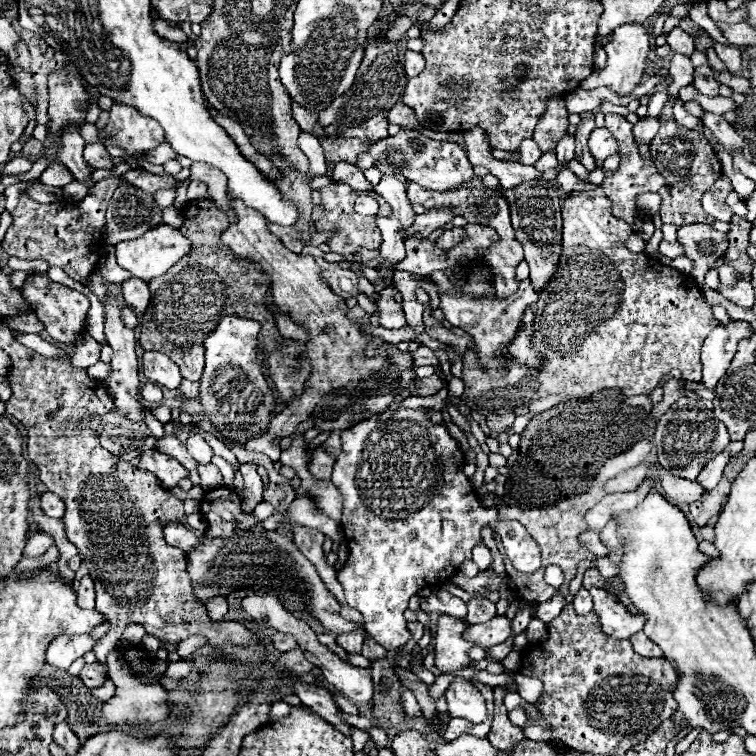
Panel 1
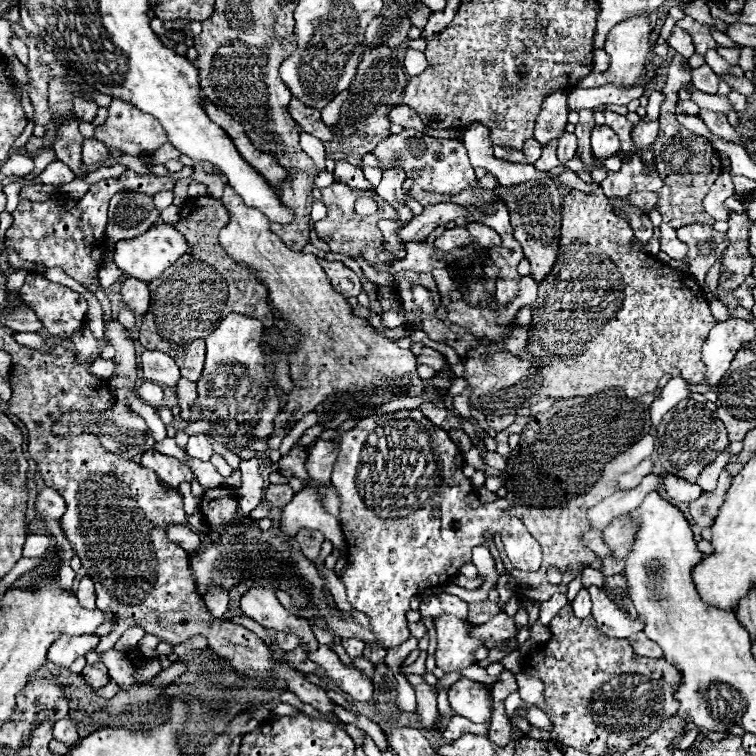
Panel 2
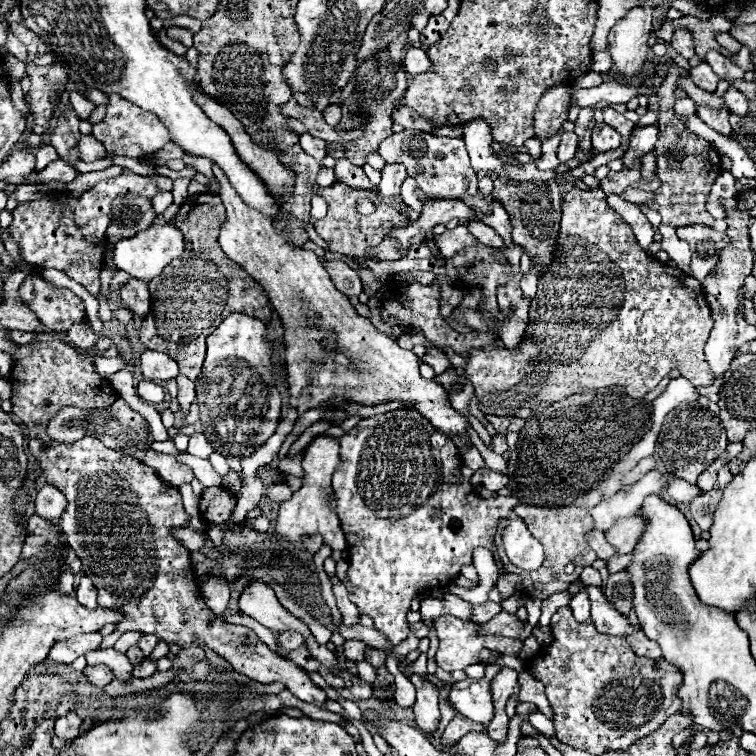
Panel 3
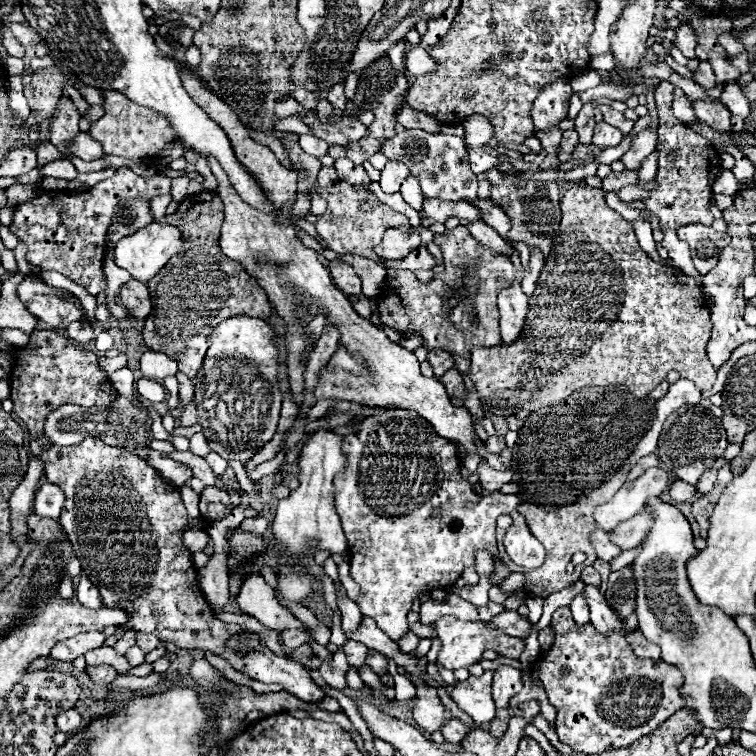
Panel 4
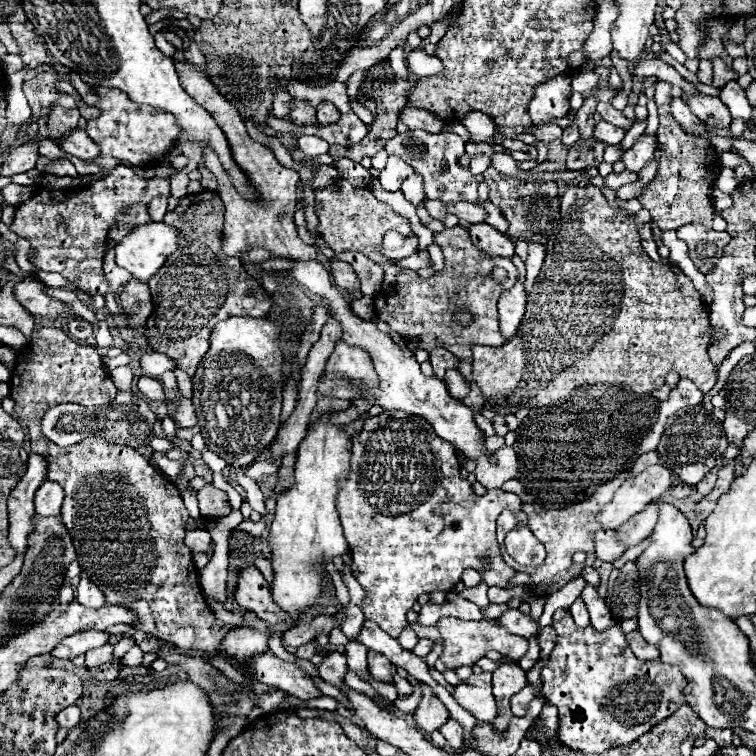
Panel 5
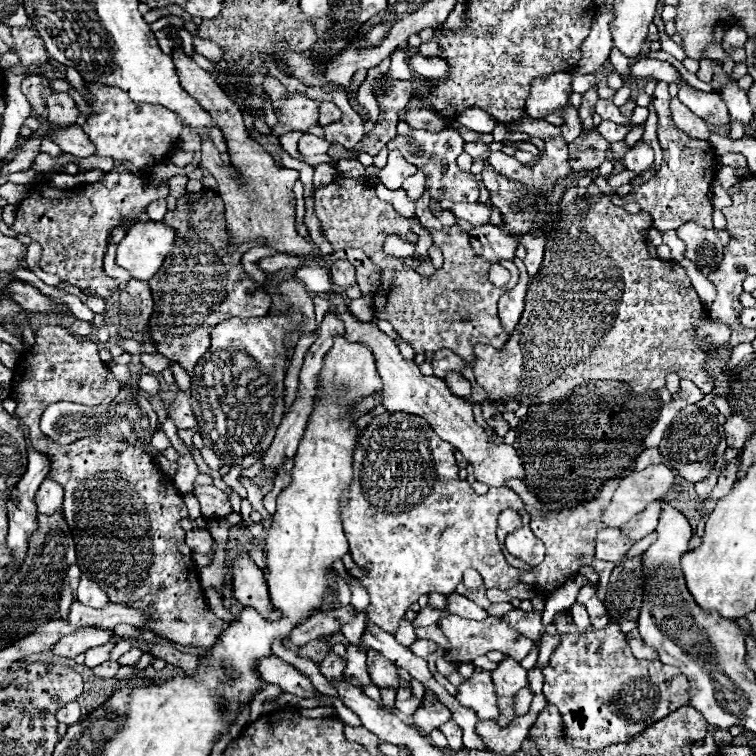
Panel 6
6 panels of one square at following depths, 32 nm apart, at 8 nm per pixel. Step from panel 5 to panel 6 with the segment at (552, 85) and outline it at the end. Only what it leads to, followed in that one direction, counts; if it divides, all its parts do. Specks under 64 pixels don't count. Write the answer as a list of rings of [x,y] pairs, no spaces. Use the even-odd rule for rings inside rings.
[[[550,74],[532,84],[530,98],[526,102],[526,114],[534,120],[544,120],[548,114],[562,116],[562,108],[568,104],[572,74]]]

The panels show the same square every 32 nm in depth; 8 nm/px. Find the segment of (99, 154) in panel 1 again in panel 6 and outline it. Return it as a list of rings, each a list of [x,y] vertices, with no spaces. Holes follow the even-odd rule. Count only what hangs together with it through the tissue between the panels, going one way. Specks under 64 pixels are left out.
[[[70,126],[56,132],[48,128],[48,138],[54,140],[62,148],[62,152],[72,154],[76,158],[94,156],[94,144],[90,142],[90,138],[86,138],[86,132],[80,126]]]

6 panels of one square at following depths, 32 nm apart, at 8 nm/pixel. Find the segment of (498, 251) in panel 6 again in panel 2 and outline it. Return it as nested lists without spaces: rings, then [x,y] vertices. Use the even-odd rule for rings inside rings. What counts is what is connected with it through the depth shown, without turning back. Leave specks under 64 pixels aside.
[[[474,222],[474,224],[468,224],[466,228],[468,228],[470,236],[472,236],[470,250],[476,250],[476,248],[490,248],[490,246],[500,244],[500,236],[498,236],[492,228],[488,228],[488,226],[484,226],[484,224],[476,224],[476,222]]]

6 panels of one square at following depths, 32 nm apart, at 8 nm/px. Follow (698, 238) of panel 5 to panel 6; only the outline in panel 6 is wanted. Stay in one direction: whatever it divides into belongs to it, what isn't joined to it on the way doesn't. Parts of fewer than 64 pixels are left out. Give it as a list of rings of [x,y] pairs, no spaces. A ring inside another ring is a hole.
[[[694,222],[682,224],[676,232],[678,238],[686,242],[686,258],[692,260],[702,274],[714,272],[730,236],[724,230],[710,230]]]

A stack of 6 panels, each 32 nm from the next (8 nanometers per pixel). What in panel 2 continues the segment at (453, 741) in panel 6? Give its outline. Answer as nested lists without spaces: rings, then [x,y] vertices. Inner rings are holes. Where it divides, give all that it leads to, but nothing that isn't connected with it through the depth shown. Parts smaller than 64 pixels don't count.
[[[454,716],[454,718],[448,722],[448,728],[444,730],[442,736],[444,736],[448,742],[452,742],[452,740],[460,738],[462,734],[478,734],[478,736],[486,736],[486,734],[488,734],[488,728],[490,728],[488,722],[484,722],[484,724],[474,724],[474,722],[470,722],[470,720],[466,720],[466,718]]]

